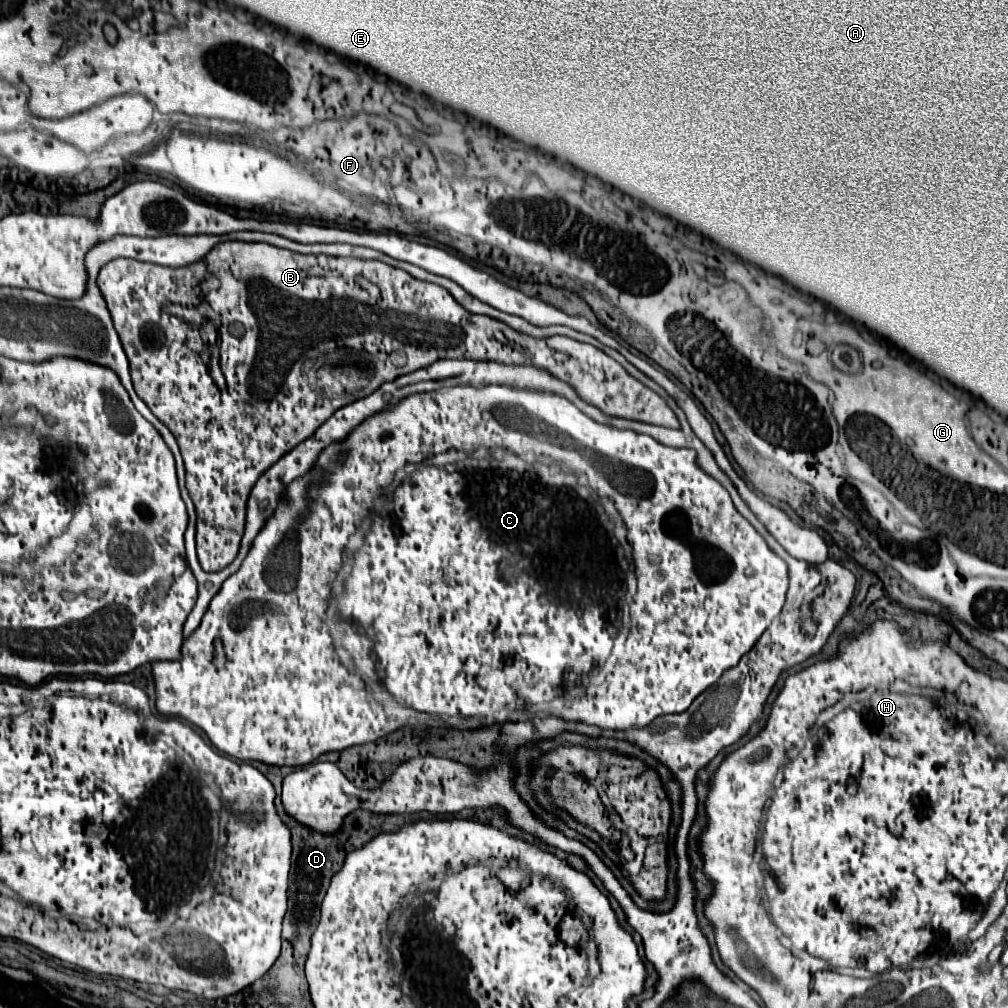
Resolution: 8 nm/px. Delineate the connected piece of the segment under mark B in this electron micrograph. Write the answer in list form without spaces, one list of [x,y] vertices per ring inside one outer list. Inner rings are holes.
[[[226,241],[216,245],[202,261],[178,269],[134,259],[114,259],[100,269],[98,287],[108,303],[114,327],[130,361],[130,377],[136,395],[150,407],[150,411],[154,411],[154,415],[158,415],[158,419],[162,419],[162,423],[166,423],[166,427],[170,427],[184,457],[186,489],[198,515],[196,551],[204,571],[220,571],[236,559],[244,531],[246,499],[258,477],[272,463],[308,439],[338,407],[348,405],[354,399],[362,399],[374,393],[382,383],[428,367],[438,359],[478,359],[506,365],[532,365],[572,385],[580,399],[586,399],[586,403],[598,407],[604,415],[670,429],[680,427],[676,415],[660,395],[628,375],[620,363],[600,349],[560,335],[534,339],[492,317],[472,315],[456,303],[444,287],[418,281],[406,271],[384,265],[382,261],[302,255],[268,243]],[[208,275],[214,275],[220,281],[220,287],[204,297],[222,317],[220,329],[210,323],[204,323],[200,329],[192,329],[182,319],[164,311],[164,305],[168,303],[196,307],[202,299],[200,285]],[[364,283],[376,285],[380,295],[374,299]],[[206,339],[220,339],[220,369],[226,379],[226,389],[216,387],[208,373],[208,359],[202,355]],[[330,345],[354,345],[356,351],[364,351],[368,355],[366,367],[374,369],[376,377],[370,379],[364,391],[350,393],[350,397],[348,393],[336,393],[336,405],[322,405],[318,391],[308,385],[300,367],[304,355],[322,355],[330,351]]]

